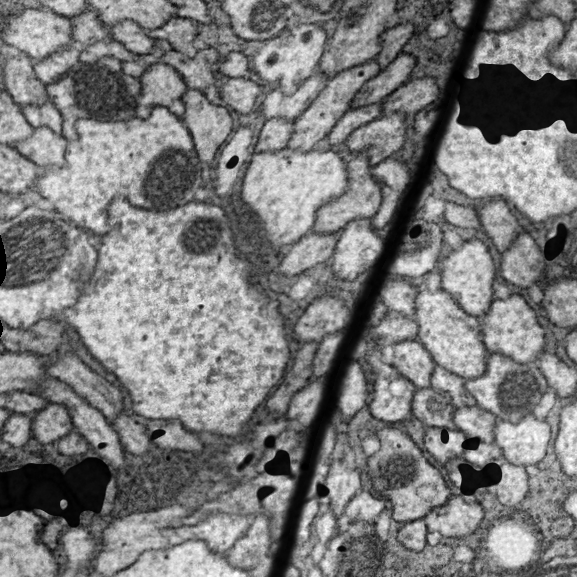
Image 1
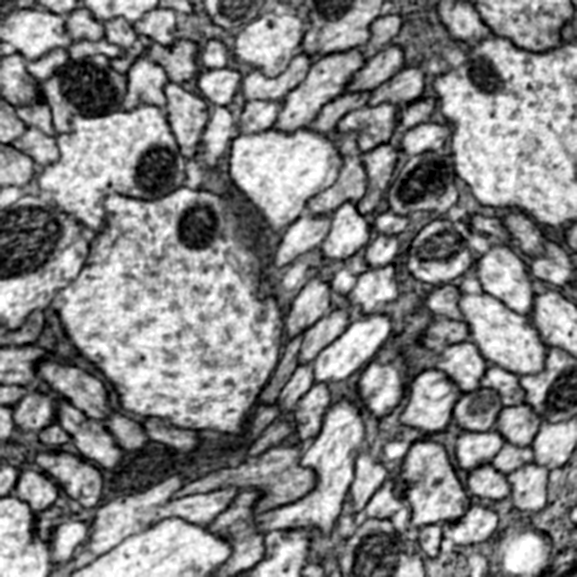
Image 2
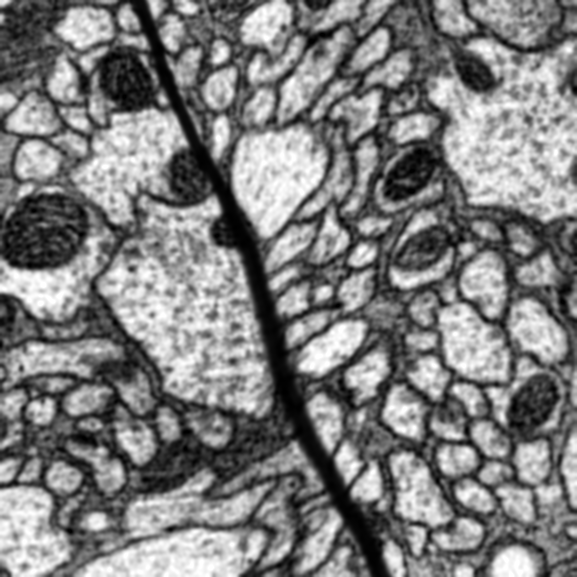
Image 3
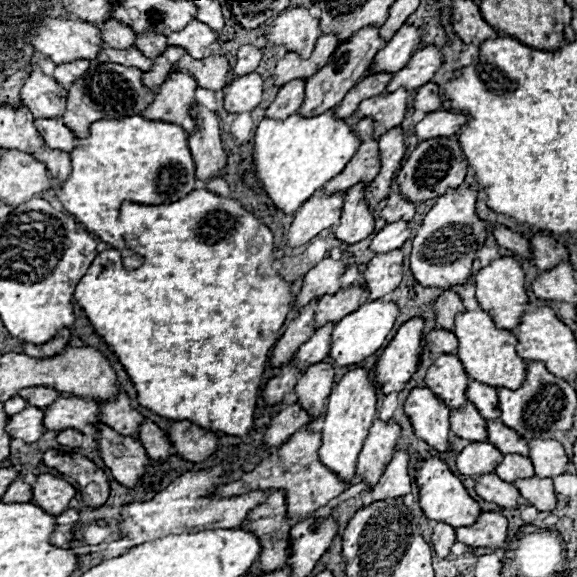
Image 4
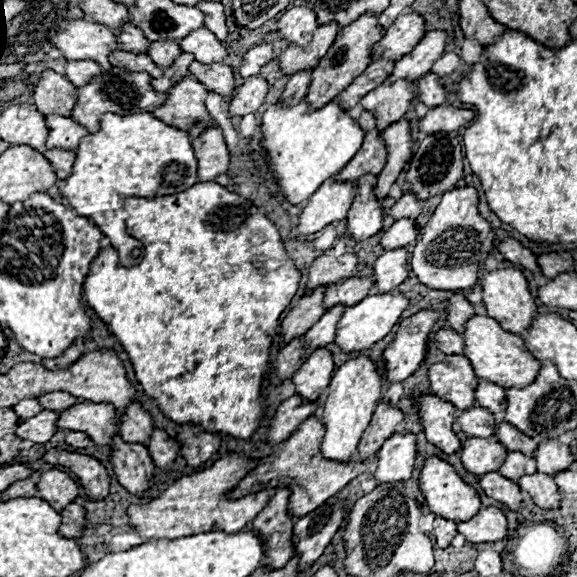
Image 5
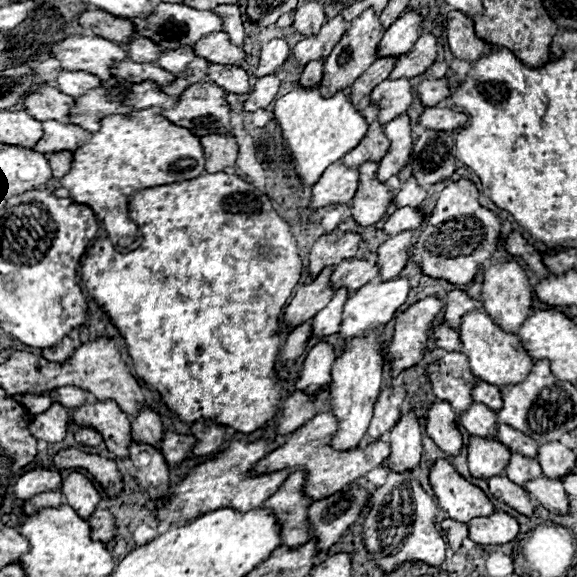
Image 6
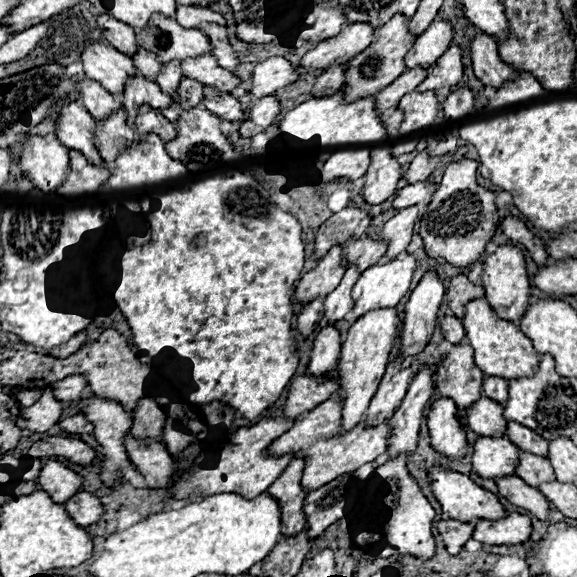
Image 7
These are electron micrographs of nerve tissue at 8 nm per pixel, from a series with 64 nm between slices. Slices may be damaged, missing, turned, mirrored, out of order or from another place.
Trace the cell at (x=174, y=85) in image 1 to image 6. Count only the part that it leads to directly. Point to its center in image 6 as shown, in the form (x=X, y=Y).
(x=203, y=111)

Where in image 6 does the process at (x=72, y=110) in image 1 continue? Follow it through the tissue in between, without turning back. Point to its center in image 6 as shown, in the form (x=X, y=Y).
(x=123, y=100)

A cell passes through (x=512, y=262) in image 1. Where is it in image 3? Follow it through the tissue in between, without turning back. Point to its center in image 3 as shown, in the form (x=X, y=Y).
(x=543, y=272)

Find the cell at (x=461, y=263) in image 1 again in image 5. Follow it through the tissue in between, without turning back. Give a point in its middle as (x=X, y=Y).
(x=509, y=300)

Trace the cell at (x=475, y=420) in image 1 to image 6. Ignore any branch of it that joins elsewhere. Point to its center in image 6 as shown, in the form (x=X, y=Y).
(x=512, y=438)

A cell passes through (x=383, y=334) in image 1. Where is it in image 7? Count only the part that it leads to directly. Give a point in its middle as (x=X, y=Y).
(x=453, y=330)

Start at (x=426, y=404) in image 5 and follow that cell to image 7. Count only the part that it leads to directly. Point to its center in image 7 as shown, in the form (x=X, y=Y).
(x=448, y=438)

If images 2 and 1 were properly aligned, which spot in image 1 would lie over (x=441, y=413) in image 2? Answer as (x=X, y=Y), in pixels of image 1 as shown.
(x=408, y=410)

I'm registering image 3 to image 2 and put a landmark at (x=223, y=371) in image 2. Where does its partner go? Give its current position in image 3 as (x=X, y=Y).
(x=244, y=346)

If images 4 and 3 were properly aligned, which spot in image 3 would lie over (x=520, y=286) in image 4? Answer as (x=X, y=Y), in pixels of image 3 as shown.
(x=509, y=279)

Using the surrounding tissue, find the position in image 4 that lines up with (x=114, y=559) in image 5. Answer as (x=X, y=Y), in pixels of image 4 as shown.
(x=117, y=560)

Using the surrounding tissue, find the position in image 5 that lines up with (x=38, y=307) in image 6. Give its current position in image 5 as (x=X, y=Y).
(x=49, y=322)

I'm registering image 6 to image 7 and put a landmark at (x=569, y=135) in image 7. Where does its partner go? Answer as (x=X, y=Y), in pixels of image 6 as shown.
(x=569, y=155)

